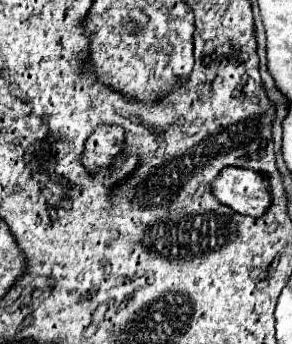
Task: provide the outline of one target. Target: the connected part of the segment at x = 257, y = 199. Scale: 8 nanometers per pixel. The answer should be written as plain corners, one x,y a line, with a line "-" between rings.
246,168
222,170
222,174
214,180
214,194
222,204
252,218
266,214
272,204
268,176

